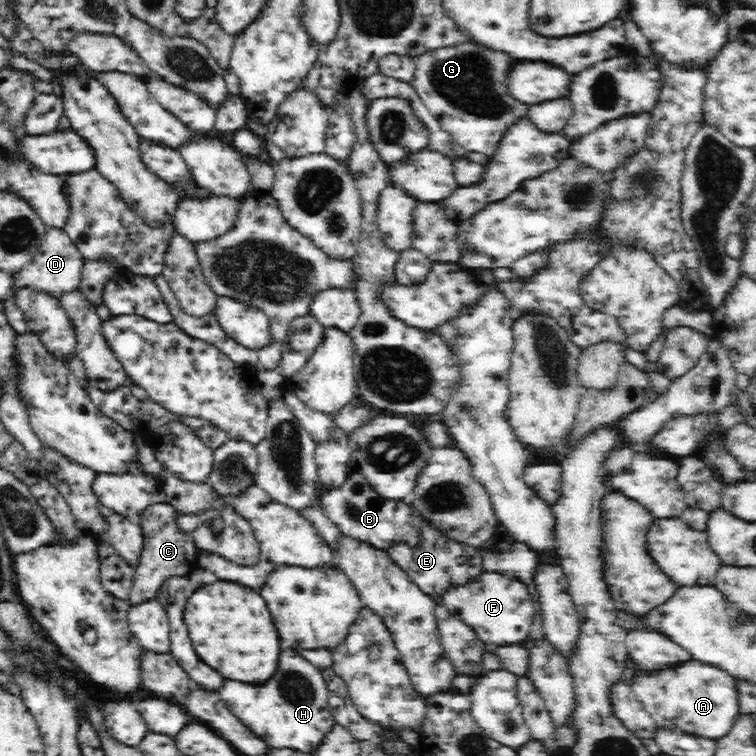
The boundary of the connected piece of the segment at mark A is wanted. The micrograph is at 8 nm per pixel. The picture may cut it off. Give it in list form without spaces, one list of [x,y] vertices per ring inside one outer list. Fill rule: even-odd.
[[[694,660],[658,674],[638,672],[629,685],[634,697],[652,714],[651,718],[662,731],[702,736],[718,742],[732,732],[741,712],[738,679],[716,666],[706,666]]]

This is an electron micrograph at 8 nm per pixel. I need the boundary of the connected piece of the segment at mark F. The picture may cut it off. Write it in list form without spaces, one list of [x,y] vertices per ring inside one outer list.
[[[482,570],[476,580],[448,583],[436,596],[437,603],[447,608],[452,614],[458,615],[462,621],[470,625],[480,640],[494,646],[506,646],[525,642],[533,623],[539,623],[539,613],[536,592],[530,591],[522,579],[510,573]]]

